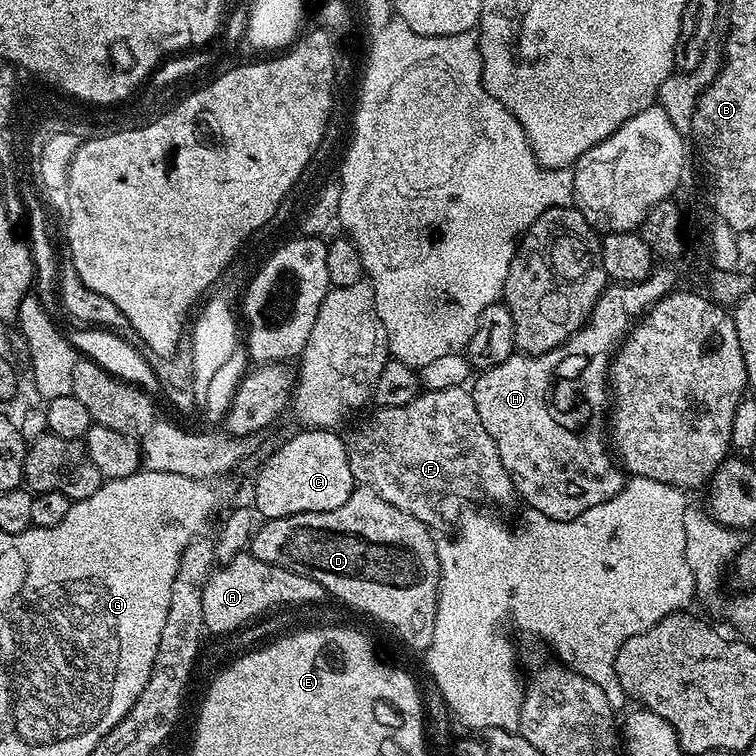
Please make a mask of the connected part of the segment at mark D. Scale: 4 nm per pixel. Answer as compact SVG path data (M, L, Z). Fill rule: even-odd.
M356 486L353 487L350 498L346 498L346 502L342 502L342 506L329 512L303 512L293 516L283 516L277 520L264 520L260 527L252 533L250 552L262 562L270 562L280 568L288 568L292 572L300 572L303 576L308 576L324 587L324 591L329 597L333 596L334 599L341 600L342 603L349 604L350 607L357 608L358 611L365 612L366 615L373 616L374 619L381 620L384 624L389 624L410 647L427 650L434 638L436 603L440 593L440 563L436 553L437 541L432 540L431 534L428 533L428 527L429 525L418 519L417 516L411 516L409 512L398 510L398 506L390 506L390 502L383 500L373 488Z

